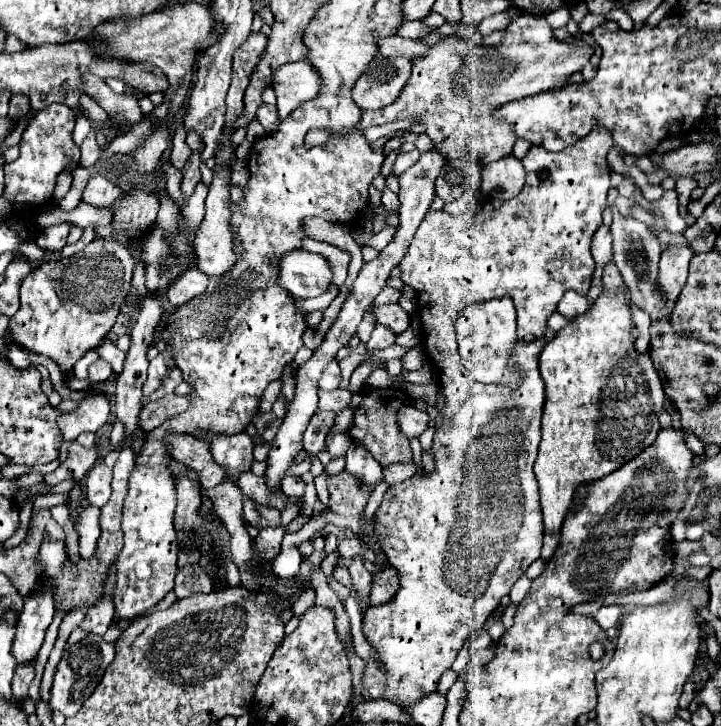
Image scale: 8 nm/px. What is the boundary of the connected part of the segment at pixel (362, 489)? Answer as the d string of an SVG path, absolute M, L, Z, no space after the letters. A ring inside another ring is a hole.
M342 470L336 476L328 476L328 492L330 492L330 510L344 516L358 516L364 512L372 486L362 484L354 474ZM354 494L354 496L352 496Z

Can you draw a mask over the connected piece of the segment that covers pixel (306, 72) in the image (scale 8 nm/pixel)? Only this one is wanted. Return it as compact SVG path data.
M300 60L274 70L270 76L270 88L276 94L280 120L284 120L290 110L318 94L320 82L318 74L314 74L314 68L306 60Z

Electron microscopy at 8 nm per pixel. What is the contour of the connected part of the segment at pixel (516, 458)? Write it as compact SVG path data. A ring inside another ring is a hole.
M594 128L586 138L582 138L582 142L576 142L574 146L562 150L562 152L546 152L542 150L542 146L532 146L528 150L528 154L522 158L524 170L526 170L526 186L522 188L522 192L510 200L504 202L488 202L482 204L480 210L472 210L464 216L452 216L446 212L428 212L426 218L420 222L408 252L404 254L400 268L402 268L402 282L412 286L418 294L418 314L420 314L420 330L422 330L422 344L424 344L424 352L428 356L428 360L438 366L440 370L440 388L444 394L444 408L442 408L442 424L438 426L436 434L434 434L434 446L432 446L432 454L434 454L434 470L432 472L424 472L420 476L414 476L410 480L404 480L400 484L394 484L388 488L388 492L384 494L384 500L380 504L380 508L376 510L376 534L378 540L382 544L382 552L386 554L386 558L390 560L390 564L394 568L398 568L400 572L400 590L394 596L392 602L382 604L382 606L370 606L364 614L362 620L362 634L368 640L368 644L376 650L376 656L366 660L366 668L364 668L364 676L362 676L362 698L364 700L390 700L394 704L398 704L400 708L408 708L414 702L418 702L420 698L424 698L426 694L436 692L436 686L440 682L440 676L452 666L452 662L458 656L458 650L464 646L466 638L474 632L480 632L482 626L486 624L486 620L492 616L492 612L500 606L502 596L506 596L510 592L510 588L514 586L514 582L526 572L526 568L540 558L540 548L542 548L542 510L540 510L540 494L538 494L538 482L536 476L532 472L534 460L538 456L538 446L540 446L540 418L542 418L542 406L544 406L544 382L542 376L538 372L538 356L540 350L544 346L544 334L546 334L546 322L548 318L556 312L556 306L562 298L562 294L566 290L574 290L582 296L588 294L590 284L592 284L592 274L594 274L594 258L590 254L590 244L592 244L592 236L594 232L602 226L602 212L606 208L606 194L610 190L610 168L606 162L606 154L608 150L614 146L610 132L602 130L602 128ZM510 294L516 310L518 310L518 338L516 338L516 346L512 352L512 364L518 368L522 382L518 388L510 390L506 386L494 386L494 384L482 384L478 380L472 378L470 370L460 362L460 350L456 344L456 334L454 334L454 322L458 318L458 314L470 306L470 304L478 304L478 302L488 302L492 298ZM532 334L534 340L528 342L526 336ZM526 430L532 430L532 442L508 442L506 436L512 434L526 434Z

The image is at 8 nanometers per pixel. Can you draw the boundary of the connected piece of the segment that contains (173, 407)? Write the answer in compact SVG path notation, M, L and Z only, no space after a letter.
M168 394L162 400L142 406L142 410L138 414L138 426L140 426L142 434L152 432L166 418L172 418L174 414L180 414L182 410L186 410L186 406L188 406L188 396L176 396L176 394Z

